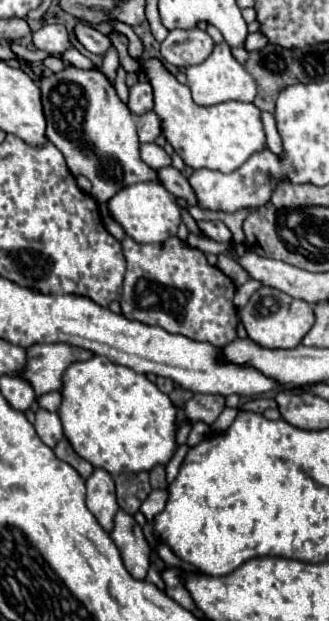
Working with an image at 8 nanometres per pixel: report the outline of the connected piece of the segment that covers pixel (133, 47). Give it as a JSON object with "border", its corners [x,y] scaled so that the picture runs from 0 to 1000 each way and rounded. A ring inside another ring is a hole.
{"border":[[[337,35],[337,42],[343,42],[350,48],[362,48],[362,52],[374,52],[374,55],[392,61],[386,84],[392,84],[392,90],[398,90],[404,97],[416,97],[416,100],[422,100],[422,129],[441,129],[441,116],[435,116],[435,110],[429,110],[435,68],[422,64],[422,58],[404,52],[404,45],[398,45],[398,42],[386,42],[386,39],[374,39],[374,35]]]}

